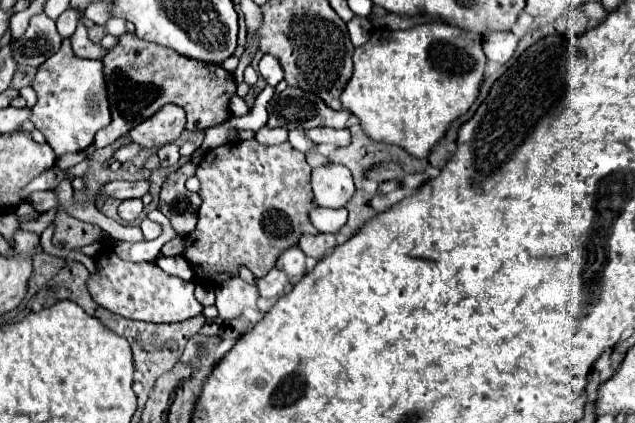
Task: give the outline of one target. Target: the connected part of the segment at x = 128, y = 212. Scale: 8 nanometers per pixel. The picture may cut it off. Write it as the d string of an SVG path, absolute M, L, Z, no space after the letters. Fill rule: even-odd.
M124 200L120 206L118 206L118 216L124 220L124 222L132 222L136 220L140 214L142 214L142 200Z

